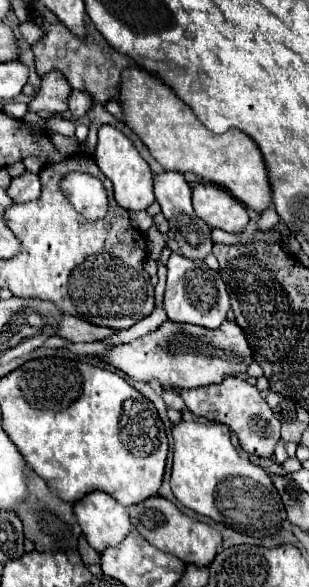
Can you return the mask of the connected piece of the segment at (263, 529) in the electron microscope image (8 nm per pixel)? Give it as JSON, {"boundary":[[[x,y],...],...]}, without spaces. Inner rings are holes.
{"boundary":[[[180,420],[172,426],[172,438],[174,464],[170,486],[180,504],[256,538],[268,538],[282,528],[286,510],[270,476],[258,464],[234,450],[228,426],[216,422],[204,424]]]}

